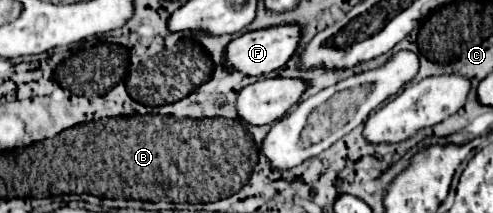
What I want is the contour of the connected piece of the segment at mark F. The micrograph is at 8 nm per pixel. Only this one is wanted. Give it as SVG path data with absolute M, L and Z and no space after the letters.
M277 26L271 30L247 32L227 44L225 54L223 54L223 66L229 72L239 72L243 76L259 78L259 76L265 76L265 74L285 66L285 62L293 56L297 42L299 42L299 26Z

